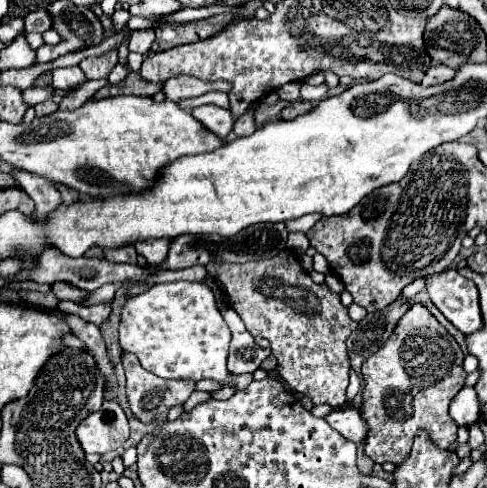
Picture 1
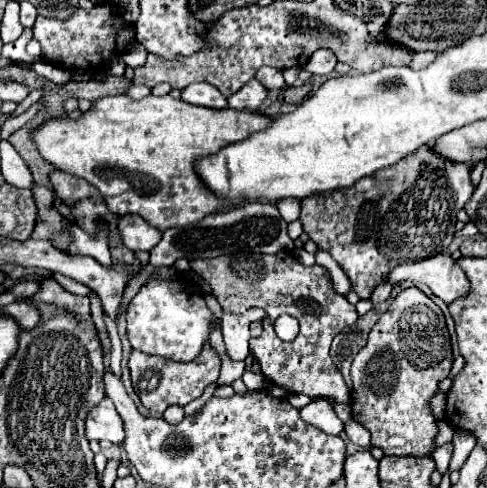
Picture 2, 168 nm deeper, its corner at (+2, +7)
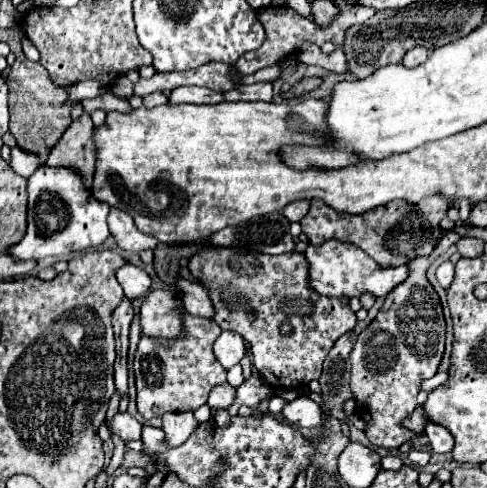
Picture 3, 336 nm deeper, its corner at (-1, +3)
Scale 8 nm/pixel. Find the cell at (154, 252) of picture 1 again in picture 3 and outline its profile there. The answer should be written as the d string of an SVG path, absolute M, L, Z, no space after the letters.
M110 208L110 214L108 214L108 228L112 232L112 236L116 238L118 246L122 250L128 250L128 252L142 252L142 250L148 250L148 248L156 248L158 240L140 232L132 220L132 216L128 216L128 212L120 210L120 208Z

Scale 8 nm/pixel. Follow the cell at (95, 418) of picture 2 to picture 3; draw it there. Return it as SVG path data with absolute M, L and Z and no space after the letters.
M128 412L116 414L116 418L112 422L112 430L116 434L120 434L120 438L126 442L140 440L140 436L142 436L142 424L136 418L132 418Z

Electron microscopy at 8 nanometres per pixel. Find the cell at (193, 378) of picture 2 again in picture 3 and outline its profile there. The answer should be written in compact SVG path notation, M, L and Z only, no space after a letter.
M188 312L182 314L184 320L184 336L180 338L152 338L140 336L140 344L134 358L134 374L136 374L136 406L138 412L150 420L156 416L164 416L166 412L186 412L196 410L208 400L208 394L214 386L226 382L226 370L216 360L212 352L212 340L220 336L220 326L214 320L192 316Z

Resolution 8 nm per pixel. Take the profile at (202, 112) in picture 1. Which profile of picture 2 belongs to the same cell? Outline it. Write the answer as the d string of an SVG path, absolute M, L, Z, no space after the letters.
M191 84L183 90L181 100L195 104L195 106L205 106L205 108L215 108L223 110L227 108L227 98L211 84Z

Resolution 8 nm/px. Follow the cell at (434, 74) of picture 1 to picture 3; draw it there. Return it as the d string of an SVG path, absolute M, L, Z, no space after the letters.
M416 46L416 48L412 48L410 52L406 52L406 54L404 54L402 64L404 64L404 66L408 66L408 68L418 66L418 64L422 64L422 62L426 60L426 56L428 56L428 50L424 50L422 46Z

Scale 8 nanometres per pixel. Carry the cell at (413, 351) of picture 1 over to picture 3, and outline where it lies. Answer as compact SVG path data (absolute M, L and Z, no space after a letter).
M446 232L432 254L418 256L408 262L408 278L400 282L384 300L376 318L358 334L350 352L350 390L356 400L356 414L366 422L366 438L372 446L396 450L408 442L414 432L400 426L400 422L416 408L416 394L420 382L436 374L444 352L444 314L440 298L426 278L428 266L444 254L460 236Z

